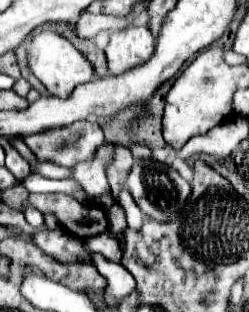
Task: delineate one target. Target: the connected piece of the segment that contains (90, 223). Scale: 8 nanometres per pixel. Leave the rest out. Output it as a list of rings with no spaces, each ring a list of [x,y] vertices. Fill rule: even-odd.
[[[29,194],[21,212],[29,206],[43,214],[53,214],[57,222],[77,238],[91,238],[109,230],[107,214],[99,206],[77,202],[67,194]]]

